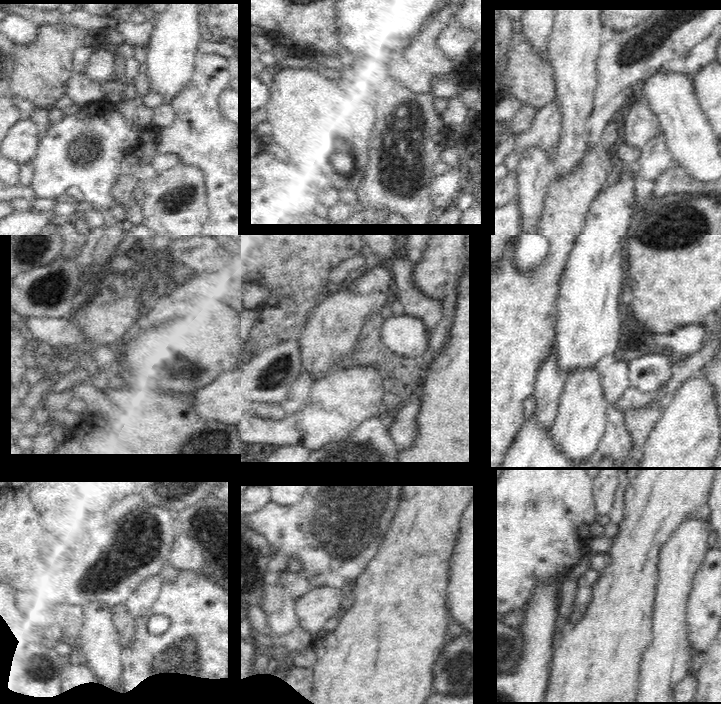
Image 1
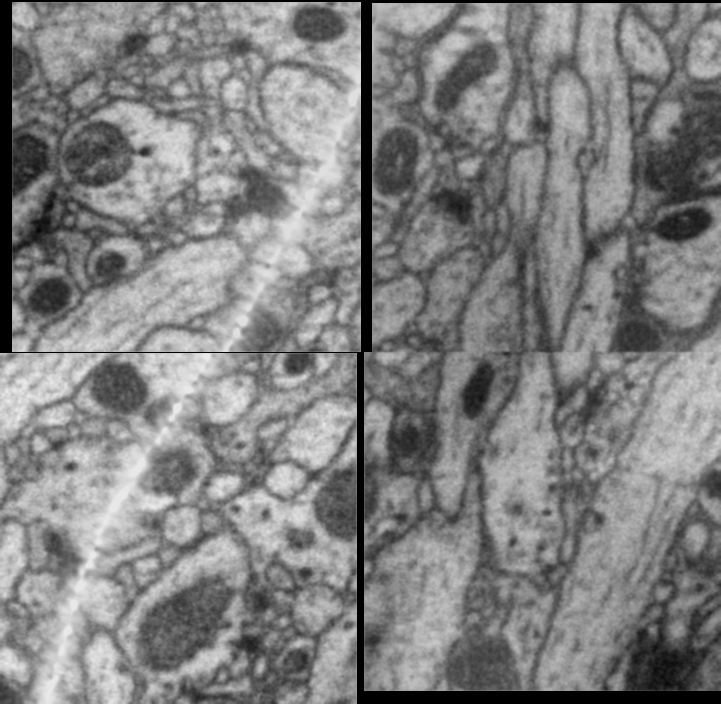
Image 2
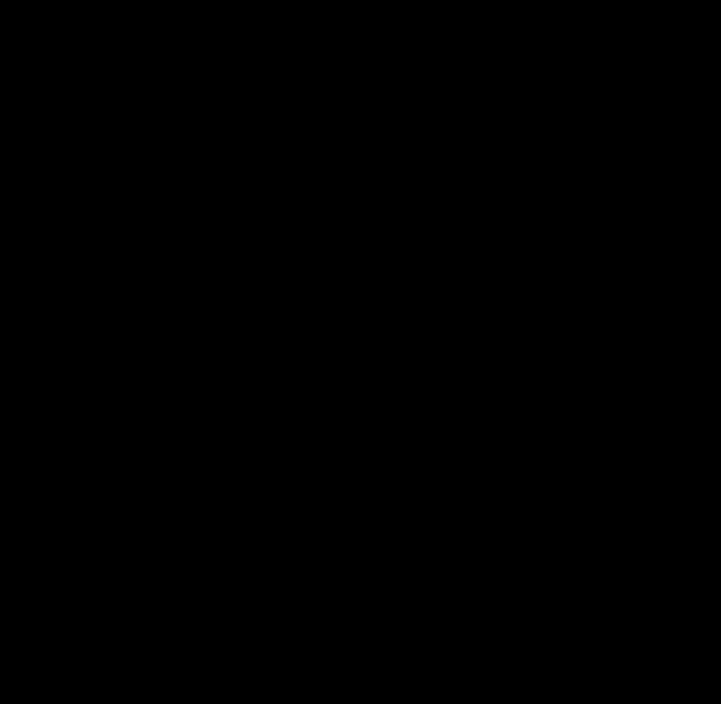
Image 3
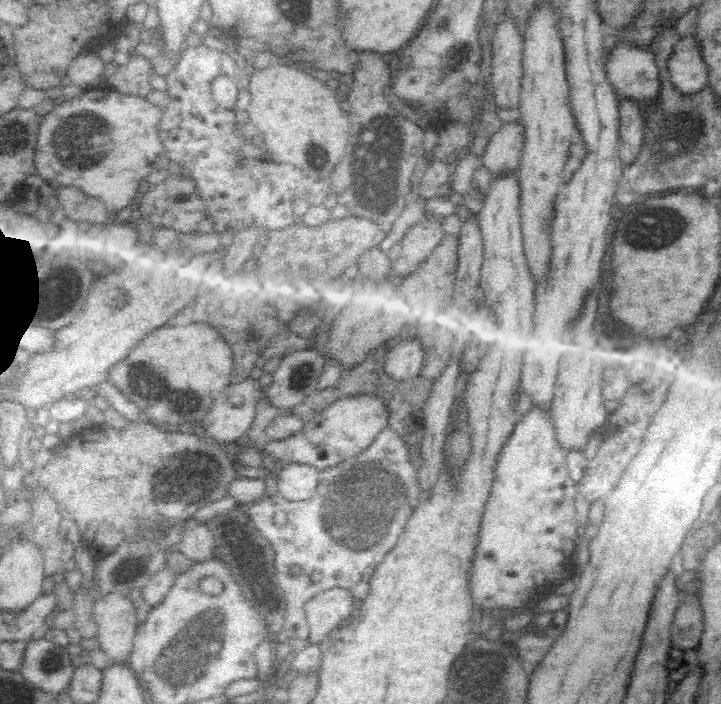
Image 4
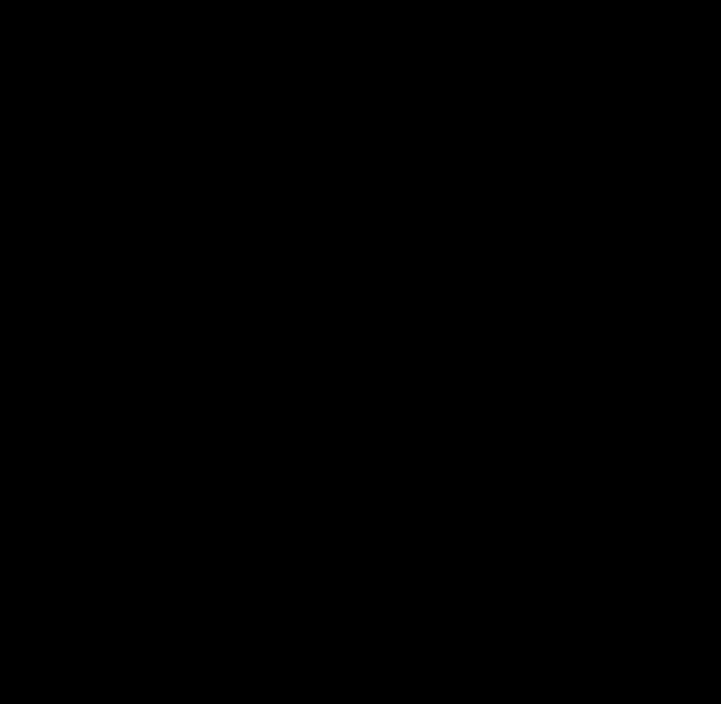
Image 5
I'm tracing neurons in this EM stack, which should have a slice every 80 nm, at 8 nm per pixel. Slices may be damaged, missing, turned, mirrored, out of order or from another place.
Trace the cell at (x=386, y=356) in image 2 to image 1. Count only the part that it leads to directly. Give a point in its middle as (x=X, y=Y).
(x=407, y=335)

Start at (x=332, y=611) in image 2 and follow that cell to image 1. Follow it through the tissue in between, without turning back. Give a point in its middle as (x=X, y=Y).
(x=316, y=608)

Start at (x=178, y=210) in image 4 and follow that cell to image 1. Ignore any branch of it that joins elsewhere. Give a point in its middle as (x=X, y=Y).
(x=176, y=204)

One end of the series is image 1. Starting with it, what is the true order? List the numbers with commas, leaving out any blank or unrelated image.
1, 4, 2

